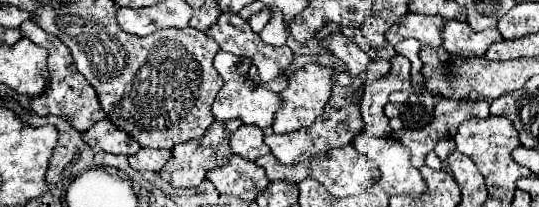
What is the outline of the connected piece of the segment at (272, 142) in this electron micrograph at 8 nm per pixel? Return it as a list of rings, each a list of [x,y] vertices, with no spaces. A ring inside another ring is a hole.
[[[383,59],[372,60],[367,68],[367,75],[363,77],[351,77],[345,71],[335,75],[335,85],[331,89],[331,99],[323,109],[323,115],[319,117],[319,121],[315,121],[311,127],[307,129],[297,129],[285,135],[267,135],[265,137],[265,145],[271,149],[271,153],[283,163],[283,165],[295,165],[301,163],[305,159],[323,155],[331,149],[339,149],[347,143],[353,141],[353,137],[357,137],[363,129],[363,119],[361,119],[361,97],[367,91],[367,87],[373,81],[385,77],[389,71],[389,63]]]

